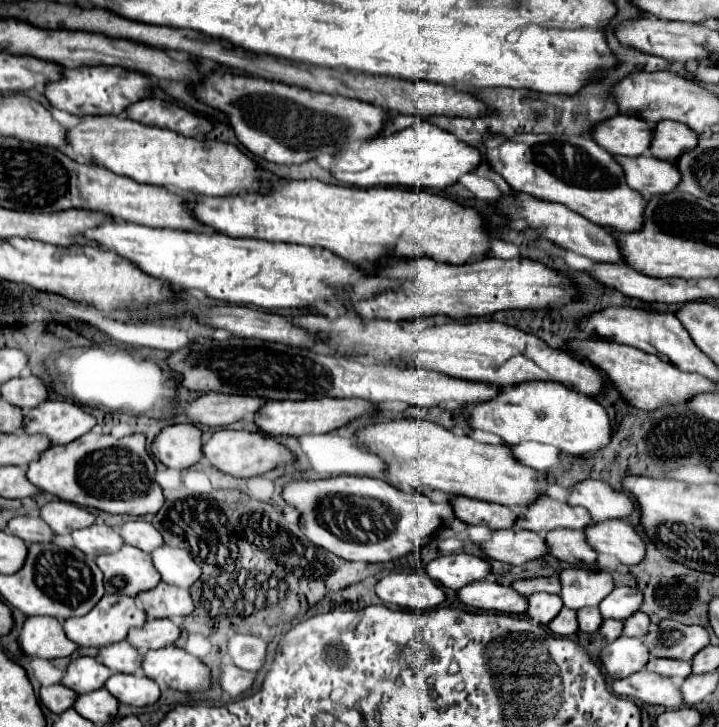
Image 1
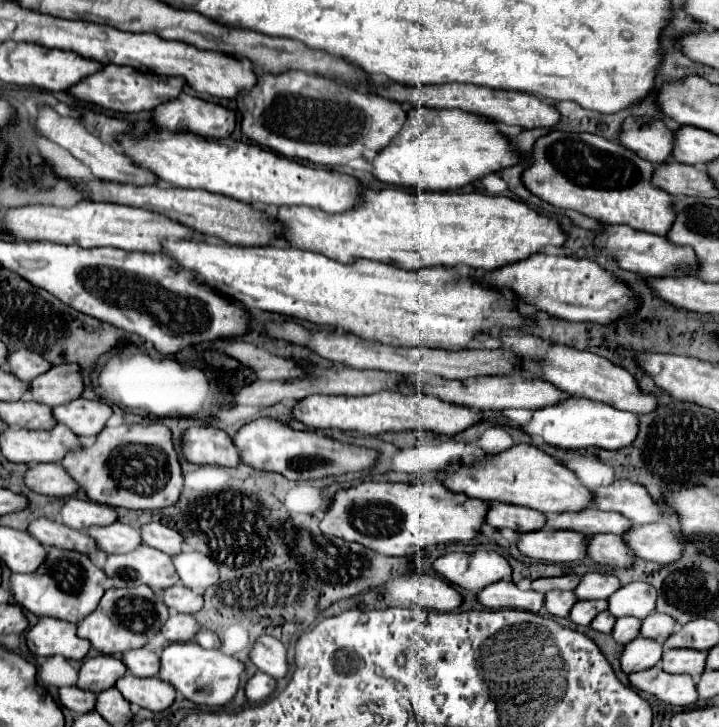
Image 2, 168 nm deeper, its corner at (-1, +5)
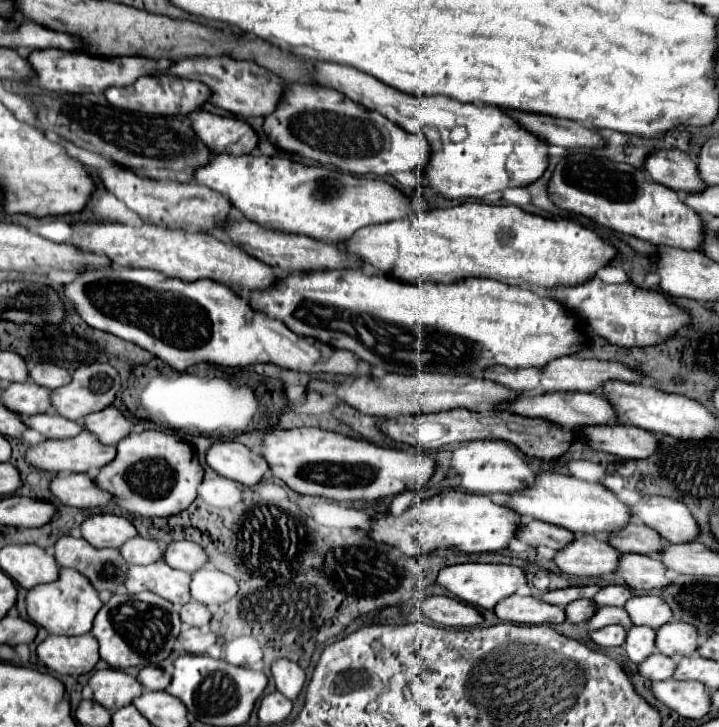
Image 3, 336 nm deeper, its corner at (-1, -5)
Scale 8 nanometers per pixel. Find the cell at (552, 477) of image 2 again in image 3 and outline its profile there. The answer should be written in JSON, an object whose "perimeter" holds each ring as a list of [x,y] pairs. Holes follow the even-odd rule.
{"perimeter":[[[541,472],[533,486],[513,492],[507,502],[515,512],[525,518],[543,520],[571,532],[617,532],[631,522],[631,514],[627,504],[623,504],[609,488],[601,482],[585,482],[573,476],[557,474],[557,472]]]}

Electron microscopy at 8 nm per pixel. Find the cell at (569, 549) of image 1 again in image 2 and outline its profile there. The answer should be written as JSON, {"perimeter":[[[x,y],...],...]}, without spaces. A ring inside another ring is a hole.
{"perimeter":[[[615,534],[585,536],[585,546],[587,546],[587,556],[599,564],[629,568],[633,562],[633,556],[621,536]]]}

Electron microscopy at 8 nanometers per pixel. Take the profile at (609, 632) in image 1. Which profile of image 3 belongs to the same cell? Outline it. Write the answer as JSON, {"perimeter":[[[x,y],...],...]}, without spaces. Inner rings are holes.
{"perimeter":[[[633,626],[627,630],[627,642],[625,652],[631,658],[631,662],[641,664],[645,658],[657,652],[655,648],[655,630],[647,626]]]}

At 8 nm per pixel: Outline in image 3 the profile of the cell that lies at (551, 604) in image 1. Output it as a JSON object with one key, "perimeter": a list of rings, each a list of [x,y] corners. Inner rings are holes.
{"perimeter":[[[577,600],[577,602],[571,602],[565,612],[567,612],[569,622],[581,624],[581,622],[593,618],[593,614],[597,612],[597,604],[593,600]]]}

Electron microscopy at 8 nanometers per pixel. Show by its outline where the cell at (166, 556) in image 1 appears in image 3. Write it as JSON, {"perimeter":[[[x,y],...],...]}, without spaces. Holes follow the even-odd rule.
{"perimeter":[[[203,568],[193,574],[191,580],[191,596],[193,600],[207,604],[207,606],[219,606],[229,602],[239,592],[237,580],[221,570]]]}

